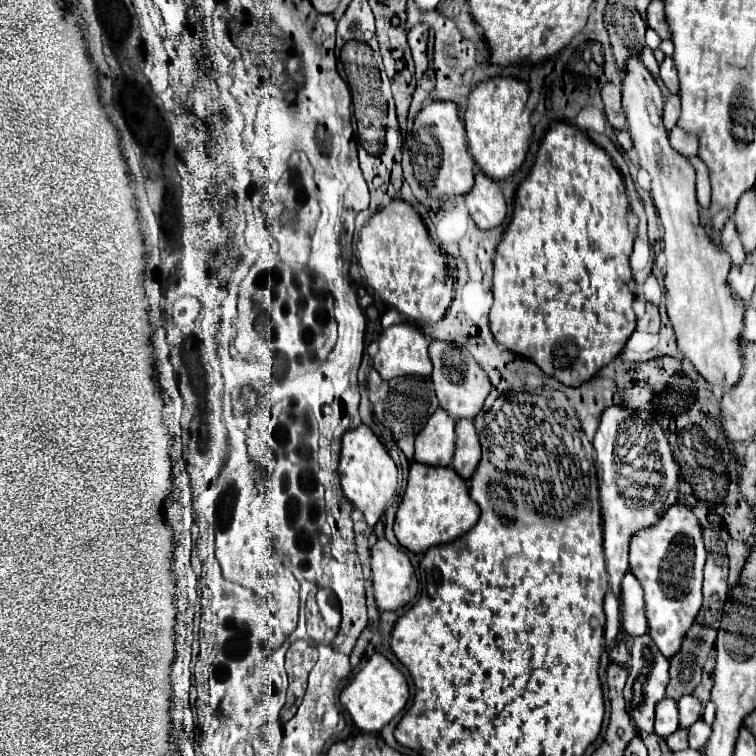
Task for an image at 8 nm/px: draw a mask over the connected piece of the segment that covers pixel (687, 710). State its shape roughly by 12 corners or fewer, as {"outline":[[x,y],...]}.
{"outline":[[696,695],[678,701],[680,727],[688,729],[702,715]]}

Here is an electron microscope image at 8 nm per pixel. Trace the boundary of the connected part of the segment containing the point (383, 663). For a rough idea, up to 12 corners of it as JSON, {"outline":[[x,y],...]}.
{"outline":[[380,653],[340,691],[364,733],[408,703],[406,677]]}

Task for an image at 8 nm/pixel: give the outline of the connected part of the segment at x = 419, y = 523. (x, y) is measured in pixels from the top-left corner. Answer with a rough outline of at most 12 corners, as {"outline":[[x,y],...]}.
{"outline":[[412,463],[394,519],[424,553],[470,531],[480,509],[452,467]]}

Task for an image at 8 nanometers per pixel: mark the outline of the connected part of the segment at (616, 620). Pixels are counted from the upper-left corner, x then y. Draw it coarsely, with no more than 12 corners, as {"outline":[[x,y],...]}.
{"outline":[[610,589],[604,597],[606,645],[620,629],[620,601]]}

